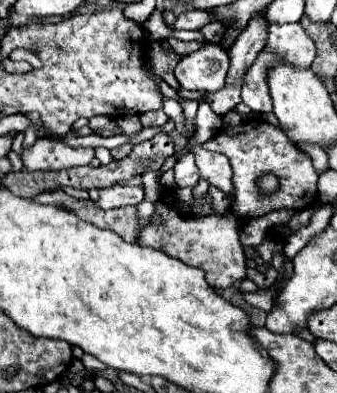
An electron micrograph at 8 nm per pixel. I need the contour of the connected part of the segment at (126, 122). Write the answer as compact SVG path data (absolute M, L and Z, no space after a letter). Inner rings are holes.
M123 115L117 119L117 127L125 133L125 135L135 135L137 131L141 131L141 121L137 115Z

